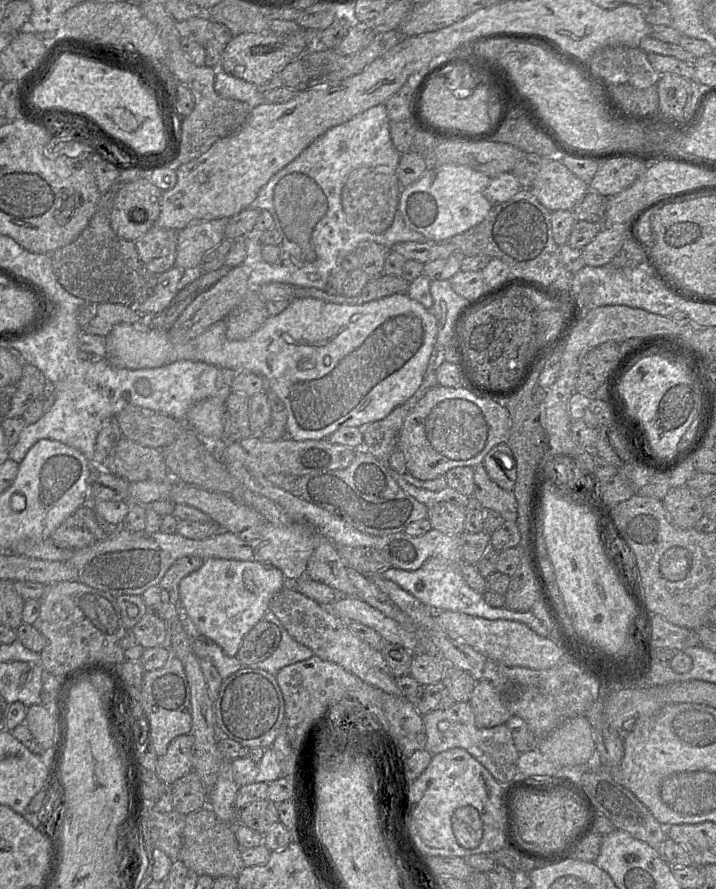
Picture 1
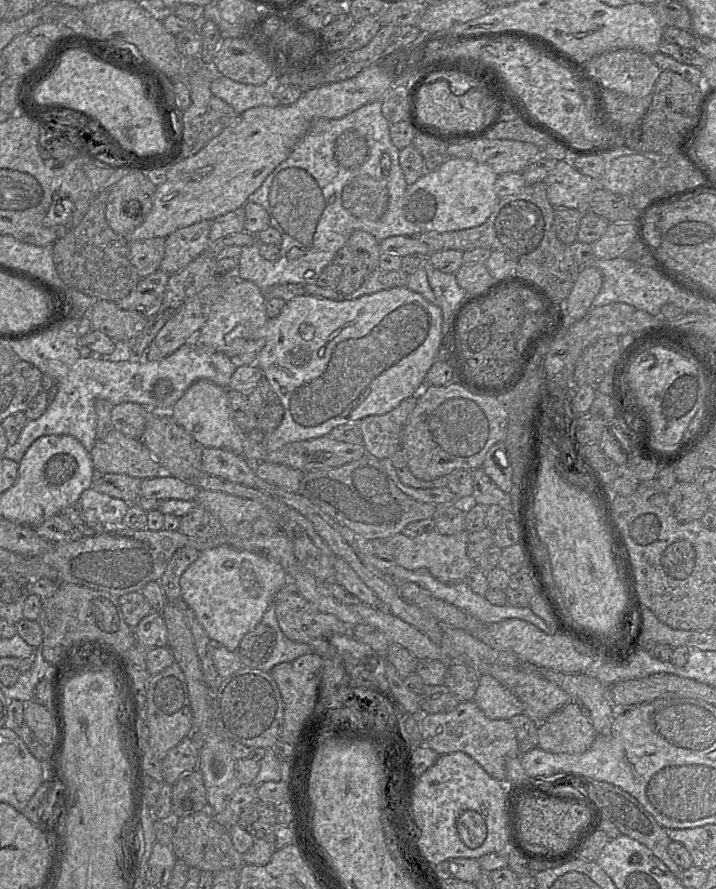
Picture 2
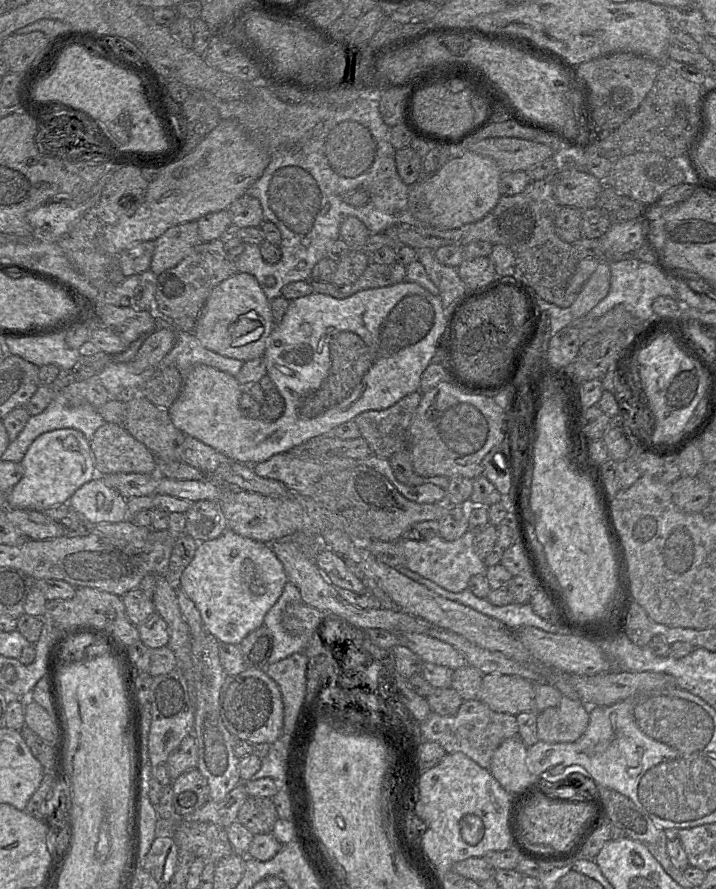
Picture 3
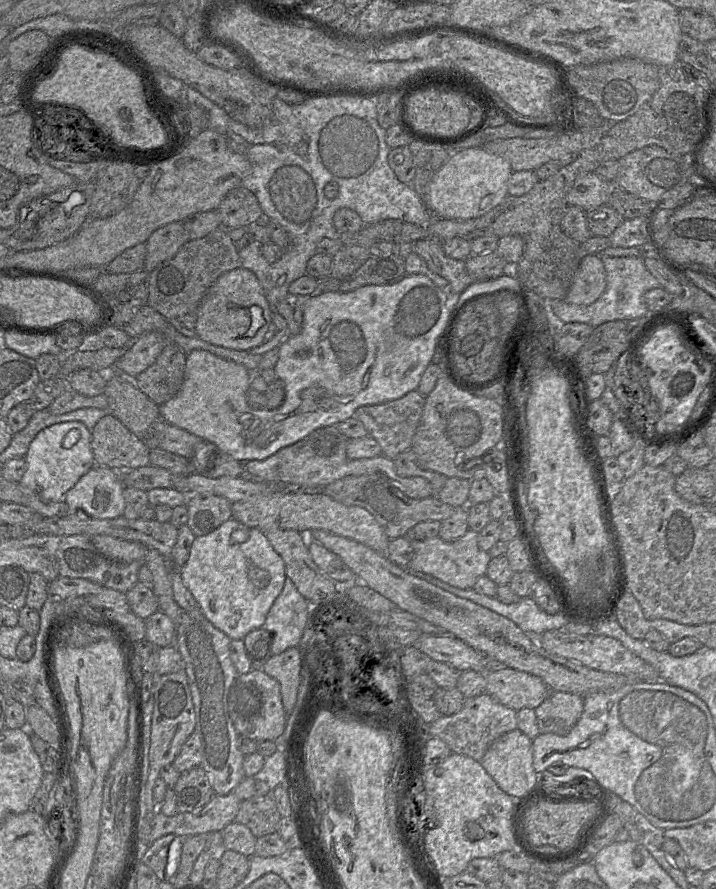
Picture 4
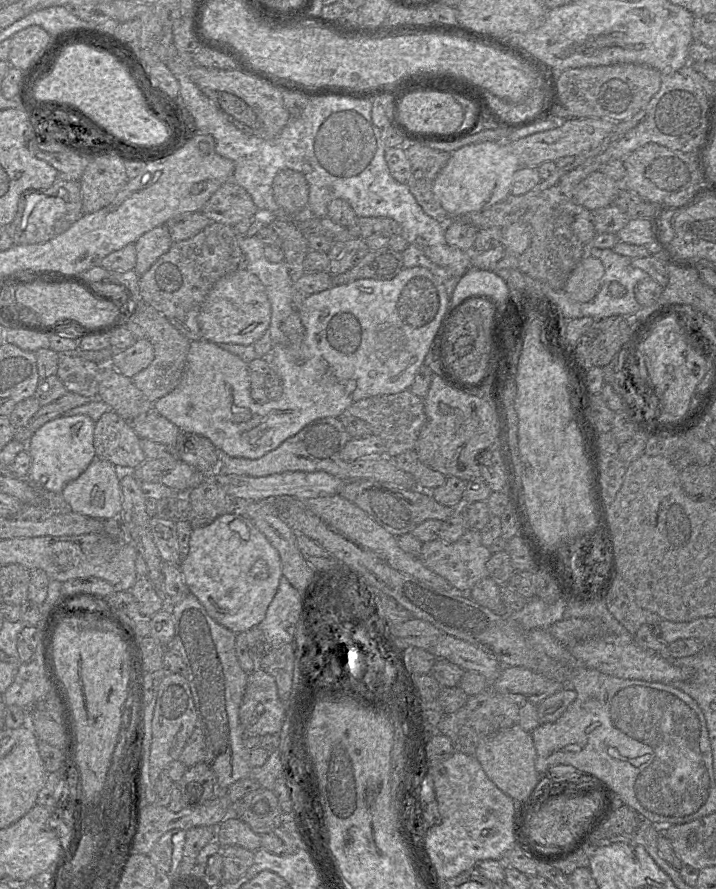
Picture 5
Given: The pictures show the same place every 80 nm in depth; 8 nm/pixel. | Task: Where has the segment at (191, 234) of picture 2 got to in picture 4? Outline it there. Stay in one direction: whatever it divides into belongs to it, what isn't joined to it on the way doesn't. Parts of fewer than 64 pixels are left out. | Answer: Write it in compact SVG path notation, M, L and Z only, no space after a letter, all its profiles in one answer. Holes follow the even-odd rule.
M183 222L159 228L146 242L146 257L142 270L151 273L158 265L173 258L188 241L189 235Z

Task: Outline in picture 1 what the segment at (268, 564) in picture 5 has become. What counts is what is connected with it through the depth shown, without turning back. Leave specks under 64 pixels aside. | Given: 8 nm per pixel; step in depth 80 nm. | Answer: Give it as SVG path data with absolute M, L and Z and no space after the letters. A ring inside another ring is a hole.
M208 558L202 566L185 576L179 583L180 611L192 631L218 644L228 656L236 656L244 636L270 609L275 595L291 585L276 567L257 561Z

